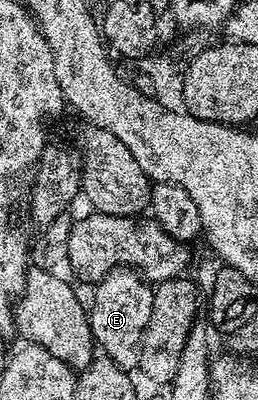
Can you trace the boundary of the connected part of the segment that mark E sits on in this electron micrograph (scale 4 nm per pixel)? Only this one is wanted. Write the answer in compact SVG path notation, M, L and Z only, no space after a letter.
M119 266L93 285L92 292L94 305L89 305L88 315L95 345L100 349L101 355L116 362L116 366L127 370L137 369L142 335L148 326L148 318L152 318L154 288L142 279L140 272Z

